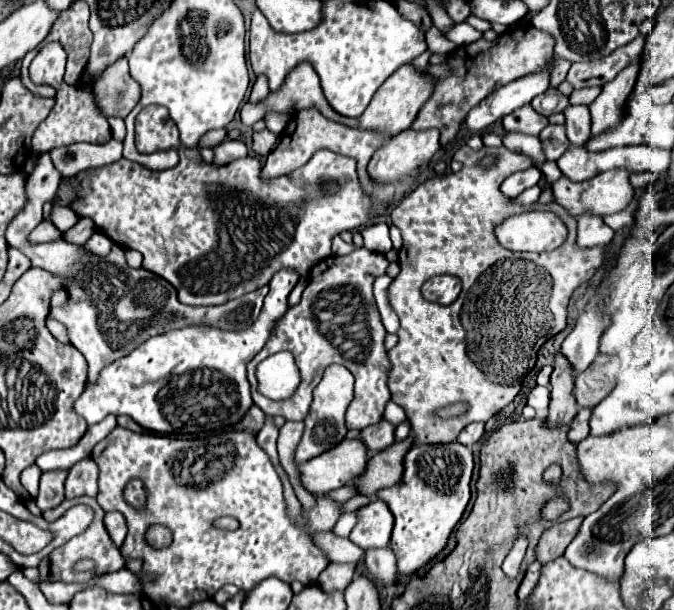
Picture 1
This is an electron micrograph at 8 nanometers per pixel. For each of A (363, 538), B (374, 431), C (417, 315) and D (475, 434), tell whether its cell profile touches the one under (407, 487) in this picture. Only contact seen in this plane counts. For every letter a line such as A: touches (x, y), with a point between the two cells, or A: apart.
A: touches (392, 516)
B: apart
C: touches (435, 443)
D: touches (463, 444)

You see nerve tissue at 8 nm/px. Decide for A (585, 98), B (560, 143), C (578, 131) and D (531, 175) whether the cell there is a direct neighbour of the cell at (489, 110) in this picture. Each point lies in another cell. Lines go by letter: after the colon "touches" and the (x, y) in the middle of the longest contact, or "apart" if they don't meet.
A: apart
B: apart
C: apart
D: apart

